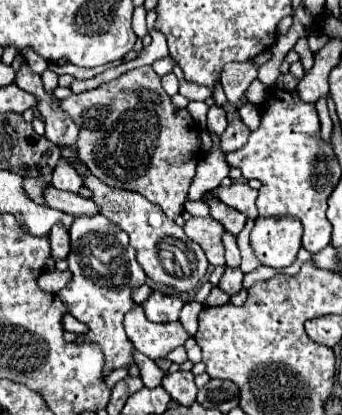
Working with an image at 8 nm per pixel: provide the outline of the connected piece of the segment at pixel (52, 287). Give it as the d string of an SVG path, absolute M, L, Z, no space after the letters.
M44 272L42 276L38 276L38 288L42 288L44 292L50 292L50 294L56 294L58 290L62 290L68 282L68 274L70 272Z

